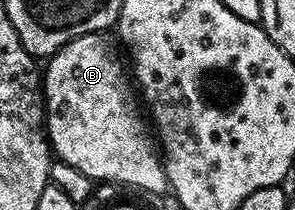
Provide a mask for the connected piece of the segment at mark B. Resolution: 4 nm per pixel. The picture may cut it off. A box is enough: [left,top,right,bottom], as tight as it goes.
[42,31,168,192]

